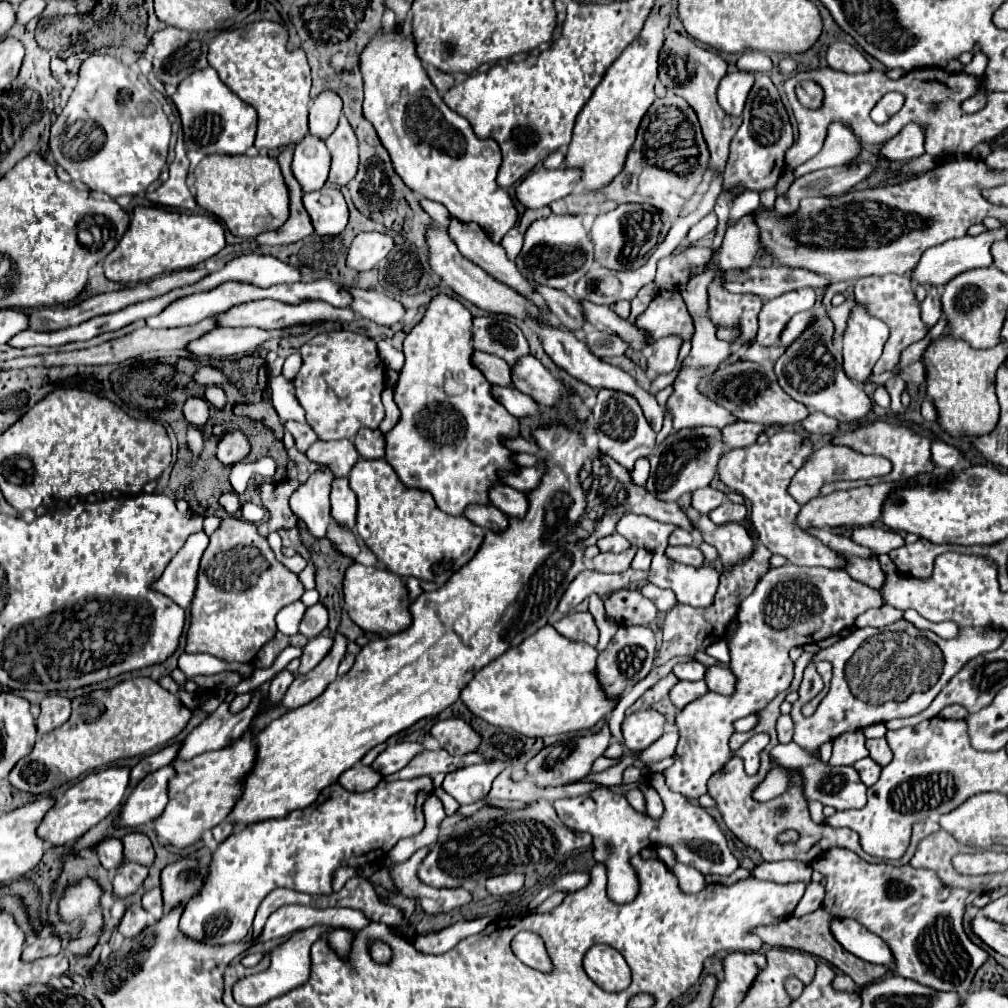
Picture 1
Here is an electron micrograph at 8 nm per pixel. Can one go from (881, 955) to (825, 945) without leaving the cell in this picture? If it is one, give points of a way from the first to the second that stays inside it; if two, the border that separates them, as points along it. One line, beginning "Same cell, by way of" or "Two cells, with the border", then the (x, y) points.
Two cells, with the border (829, 926), (833, 937), (848, 952), (857, 956), (860, 960), (865, 960), (870, 964), (887, 966), (889, 969)

